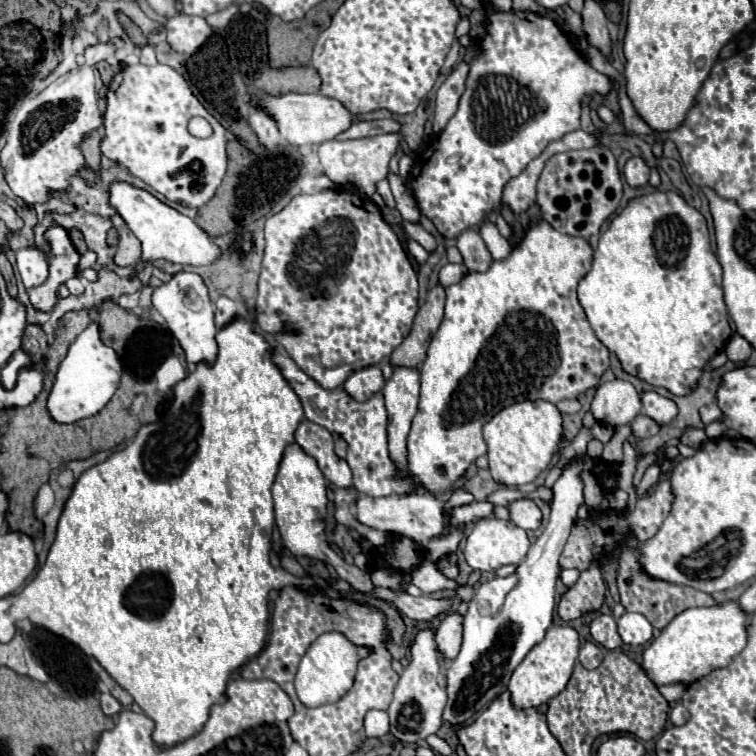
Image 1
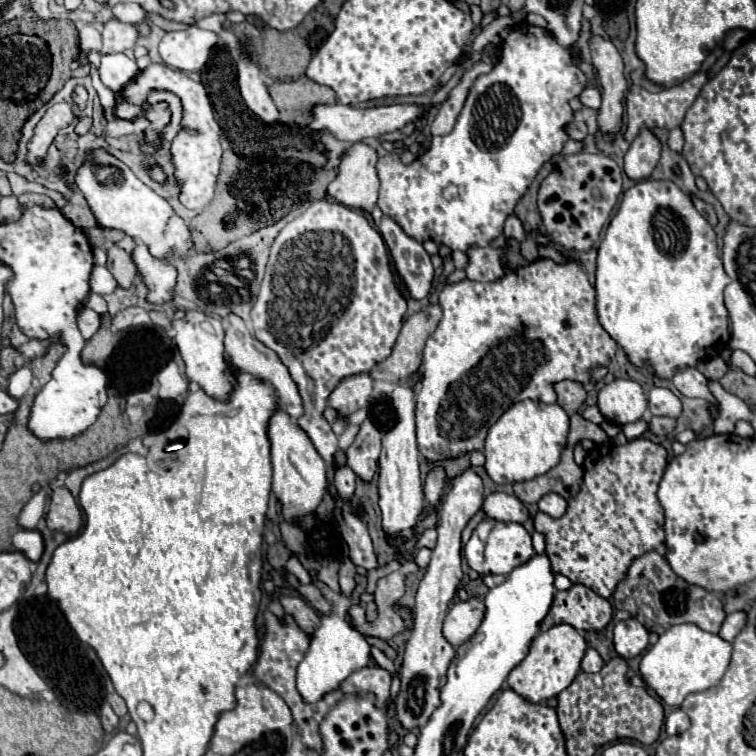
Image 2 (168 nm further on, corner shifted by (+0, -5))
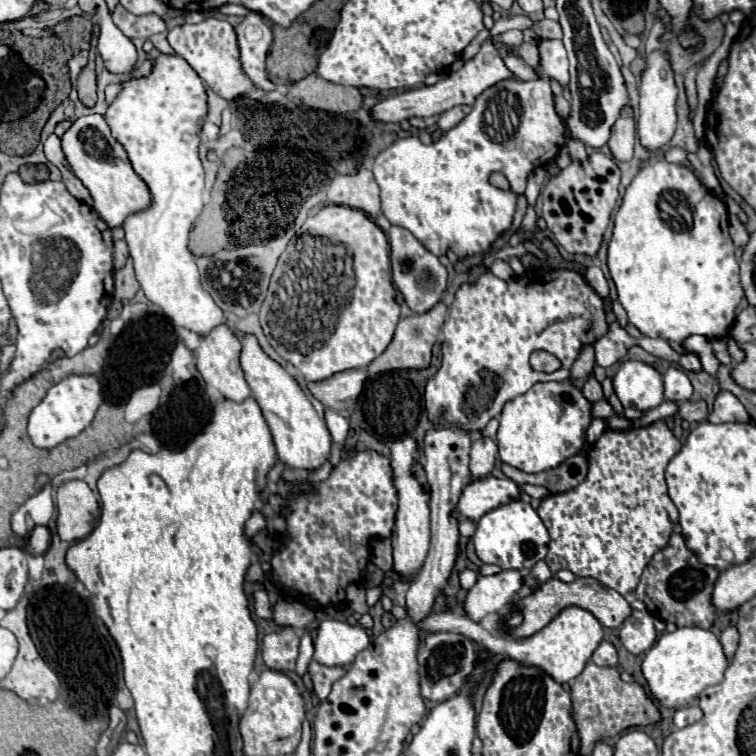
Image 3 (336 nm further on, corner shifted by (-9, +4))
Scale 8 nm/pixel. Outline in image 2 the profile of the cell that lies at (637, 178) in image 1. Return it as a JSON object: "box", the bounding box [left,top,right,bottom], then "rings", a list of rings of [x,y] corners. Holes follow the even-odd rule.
{"box":[625,128,661,180],"rings":[[[641,128],[641,132],[633,138],[627,154],[625,154],[625,172],[631,180],[645,180],[651,176],[661,156],[661,142],[649,128]]]}

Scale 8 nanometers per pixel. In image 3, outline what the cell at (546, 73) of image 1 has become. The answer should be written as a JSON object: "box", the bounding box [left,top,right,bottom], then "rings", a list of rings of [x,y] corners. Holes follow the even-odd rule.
{"box":[372,39,568,257],"rings":[[[540,39],[538,43],[540,61],[536,81],[522,81],[516,77],[498,81],[496,85],[482,91],[472,105],[472,111],[450,131],[442,133],[436,143],[424,145],[418,137],[404,137],[394,141],[388,149],[380,151],[374,159],[372,171],[376,183],[380,185],[382,197],[382,213],[388,217],[392,225],[402,225],[408,229],[420,243],[424,243],[434,255],[444,255],[450,247],[458,257],[476,255],[486,251],[494,239],[498,239],[512,223],[516,213],[518,197],[526,189],[528,175],[546,161],[554,159],[560,147],[568,139],[566,121],[556,113],[554,107],[554,93],[550,89],[550,81],[558,81],[568,85],[568,55],[562,45],[562,39]],[[492,173],[502,173],[510,189],[498,189],[490,183]]]}

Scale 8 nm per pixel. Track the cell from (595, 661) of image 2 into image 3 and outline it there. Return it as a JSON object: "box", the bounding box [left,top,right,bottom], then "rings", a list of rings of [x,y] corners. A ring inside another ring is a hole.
{"box":[592,641,618,667],"rings":[[[602,641],[602,643],[598,645],[598,649],[594,651],[594,655],[592,655],[592,661],[594,661],[596,665],[616,667],[616,665],[618,665],[618,655],[616,655],[614,645],[608,643],[608,641]]]}

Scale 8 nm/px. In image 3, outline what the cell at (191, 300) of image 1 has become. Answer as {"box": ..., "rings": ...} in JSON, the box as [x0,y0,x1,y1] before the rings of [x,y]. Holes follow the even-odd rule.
{"box":[196,323,252,401],"rings":[[[226,323],[216,325],[208,335],[200,337],[200,347],[196,349],[196,367],[200,375],[208,385],[218,389],[224,399],[230,401],[244,401],[252,393],[244,379],[244,371],[240,367],[240,353],[242,353],[242,343]]]}

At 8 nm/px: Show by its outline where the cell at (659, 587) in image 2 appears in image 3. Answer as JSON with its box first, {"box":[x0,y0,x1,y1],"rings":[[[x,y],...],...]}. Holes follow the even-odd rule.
{"box":[634,533,718,629],"rings":[[[672,533],[668,545],[654,553],[650,563],[646,565],[634,597],[644,601],[644,605],[656,619],[672,621],[678,627],[698,625],[710,629],[718,617],[718,611],[712,605],[712,591],[716,579],[718,571],[710,569],[708,565],[700,565],[698,559],[686,549],[684,537],[680,533]]]}

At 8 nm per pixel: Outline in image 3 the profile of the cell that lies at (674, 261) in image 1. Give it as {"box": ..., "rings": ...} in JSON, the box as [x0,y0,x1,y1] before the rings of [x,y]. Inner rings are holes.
{"box":[608,161,744,343],"rings":[[[654,161],[646,167],[642,167],[640,173],[626,187],[626,193],[622,197],[622,205],[620,205],[616,217],[614,217],[612,239],[608,243],[608,269],[610,269],[610,275],[612,275],[612,281],[616,285],[616,289],[618,289],[618,301],[628,313],[628,321],[646,337],[660,337],[660,339],[676,341],[676,343],[682,343],[690,335],[704,335],[708,341],[722,339],[730,333],[730,329],[734,325],[734,319],[736,319],[736,307],[744,297],[740,281],[738,281],[738,261],[734,257],[734,243],[728,235],[728,221],[726,221],[724,203],[710,189],[700,185],[700,181],[694,177],[692,171],[688,171],[682,165],[668,163],[668,161]]]}

